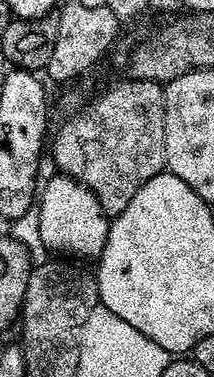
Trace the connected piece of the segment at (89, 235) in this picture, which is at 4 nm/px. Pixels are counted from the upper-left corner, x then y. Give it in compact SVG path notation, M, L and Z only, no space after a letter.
M54 173L54 176L46 183L46 188L41 188L40 198L36 203L36 215L38 211L38 235L46 247L54 251L67 251L70 255L94 255L101 256L102 248L106 245L108 234L108 215L98 203L98 198L87 187L82 186L77 179L69 175Z

